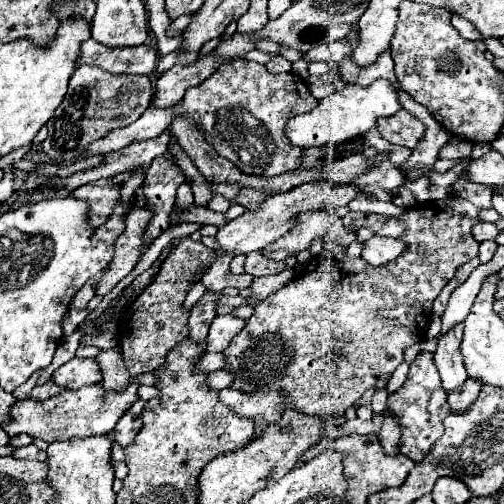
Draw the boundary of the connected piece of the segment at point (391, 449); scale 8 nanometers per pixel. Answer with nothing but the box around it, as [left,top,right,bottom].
[377,408,401,456]

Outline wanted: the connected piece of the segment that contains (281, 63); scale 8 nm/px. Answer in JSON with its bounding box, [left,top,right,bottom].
[266,56,292,73]

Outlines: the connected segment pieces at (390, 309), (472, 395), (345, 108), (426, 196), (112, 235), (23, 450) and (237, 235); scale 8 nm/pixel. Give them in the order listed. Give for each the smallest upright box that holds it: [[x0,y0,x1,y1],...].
[[223,196,479,418],[449,378,483,412],[287,80,401,148],[403,176,430,203],[93,202,125,244],[15,444,47,462],[217,184,361,254]]

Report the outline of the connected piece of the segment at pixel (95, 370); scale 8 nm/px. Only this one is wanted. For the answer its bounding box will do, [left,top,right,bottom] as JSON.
[53,358,103,390]

